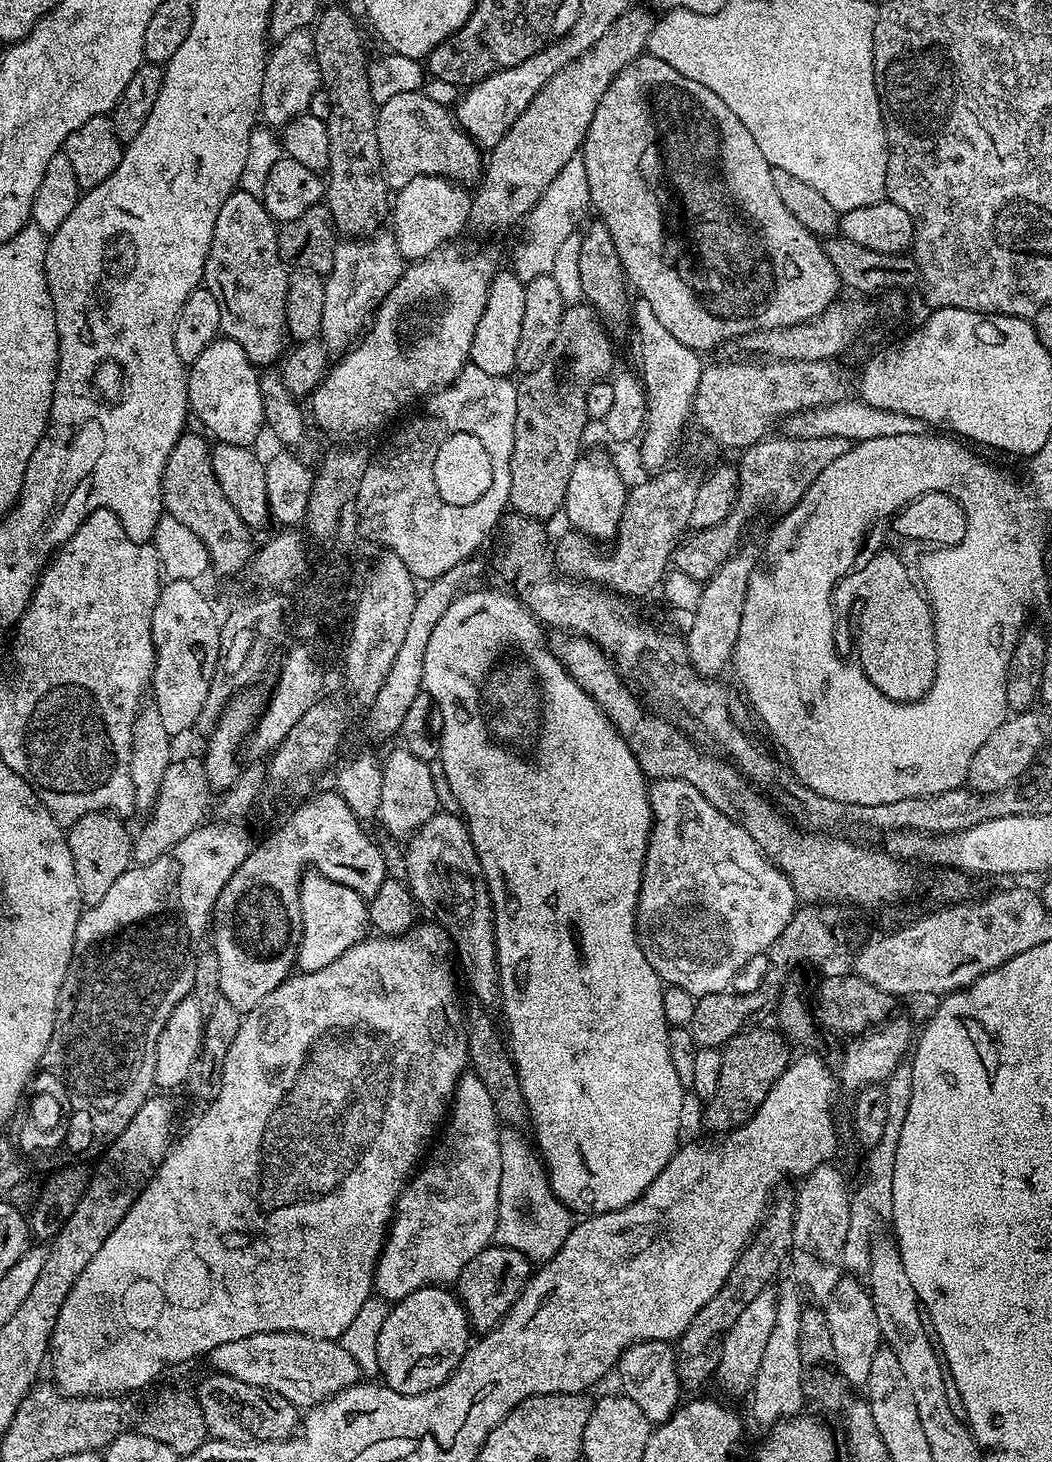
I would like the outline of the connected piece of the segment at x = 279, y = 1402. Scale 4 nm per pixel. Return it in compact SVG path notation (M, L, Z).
M208 1374L200 1384L200 1389L194 1392L196 1401L202 1406L202 1418L206 1418L208 1435L214 1440L225 1440L235 1444L257 1444L263 1440L287 1440L299 1429L302 1423L301 1409L286 1402L282 1394L274 1394L265 1388L250 1386L246 1382L238 1382L238 1378Z

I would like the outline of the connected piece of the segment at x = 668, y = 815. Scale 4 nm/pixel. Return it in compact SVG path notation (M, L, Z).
M657 779L651 785L648 797L652 807L652 833L648 839L644 873L636 903L636 937L642 946L642 954L646 954L646 962L654 966L654 970L665 985L686 990L691 996L697 998L715 992L729 991L733 987L732 979L735 978L736 972L742 971L747 966L748 960L754 959L759 952L760 955L767 953L774 938L778 938L778 934L786 930L790 918L798 907L797 894L792 889L792 883L786 878L786 874L769 860L768 855L756 845L754 838L750 838L750 834L746 834L746 830L742 830L738 822L726 818L726 814L722 814L722 810L712 805L697 788L690 786L690 782Z

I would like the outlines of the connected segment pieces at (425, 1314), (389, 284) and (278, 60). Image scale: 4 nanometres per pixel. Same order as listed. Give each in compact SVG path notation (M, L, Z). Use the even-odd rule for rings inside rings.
M429 1286L403 1296L389 1307L388 1317L382 1324L382 1330L378 1331L377 1364L383 1383L398 1394L422 1394L444 1384L469 1350L468 1332L470 1333L468 1315L455 1291L444 1286Z
M377 230L370 236L344 238L337 243L332 269L324 276L320 323L320 336L329 353L343 353L369 327L376 309L396 285L396 280L405 267L406 261L400 255L396 238L391 231Z
M299 28L294 30L294 34L286 34L286 38L271 45L268 58L264 62L259 111L263 123L272 130L283 129L296 116L308 112L310 102L317 99L320 87L320 71L311 31L308 28Z

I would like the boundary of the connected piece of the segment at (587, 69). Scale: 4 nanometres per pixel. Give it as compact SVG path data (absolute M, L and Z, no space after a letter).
M647 7L629 9L574 62L562 66L534 98L518 120L487 153L486 167L479 181L480 189L472 196L472 209L468 215L471 227L480 232L496 232L499 228L519 225L528 211L540 200L540 195L554 182L554 174L566 166L584 146L586 130L594 122L594 110L602 102L602 94L627 64L634 62L648 47L654 16Z

